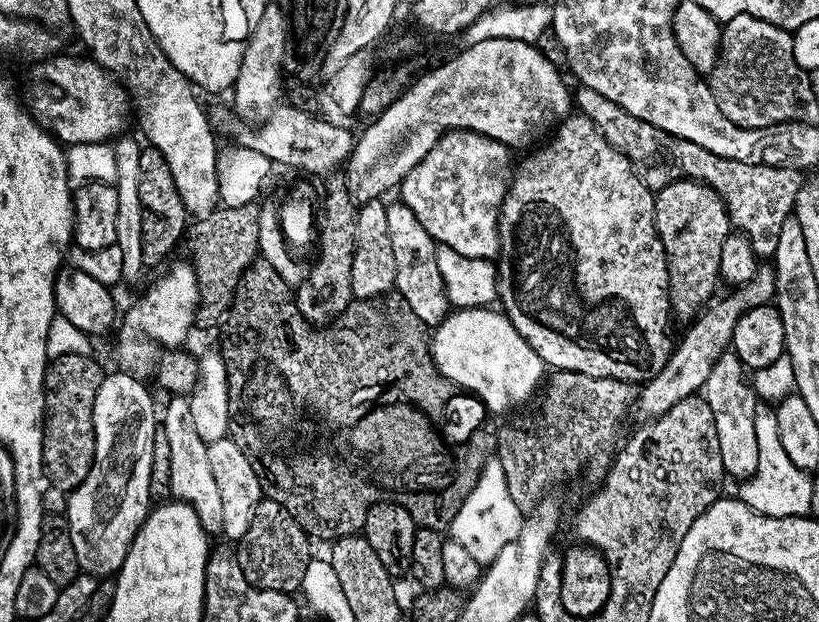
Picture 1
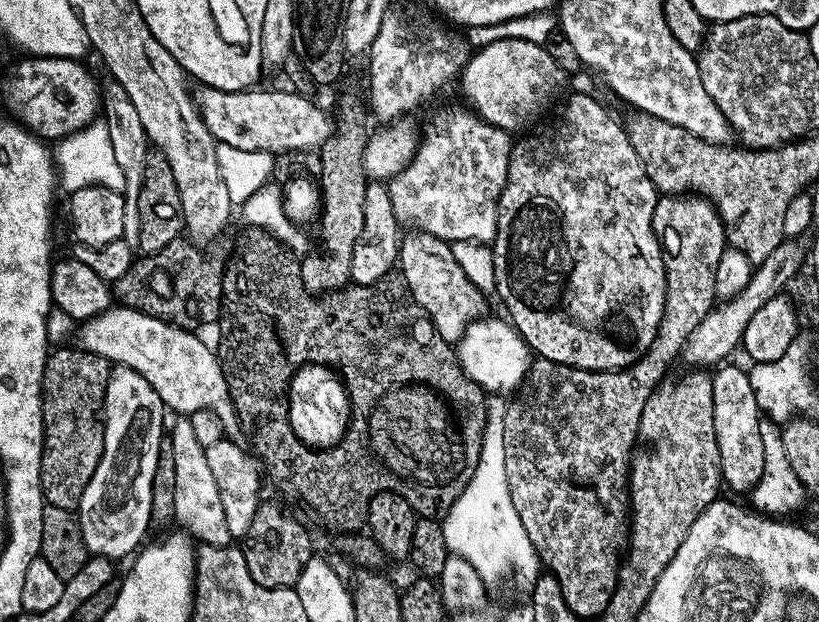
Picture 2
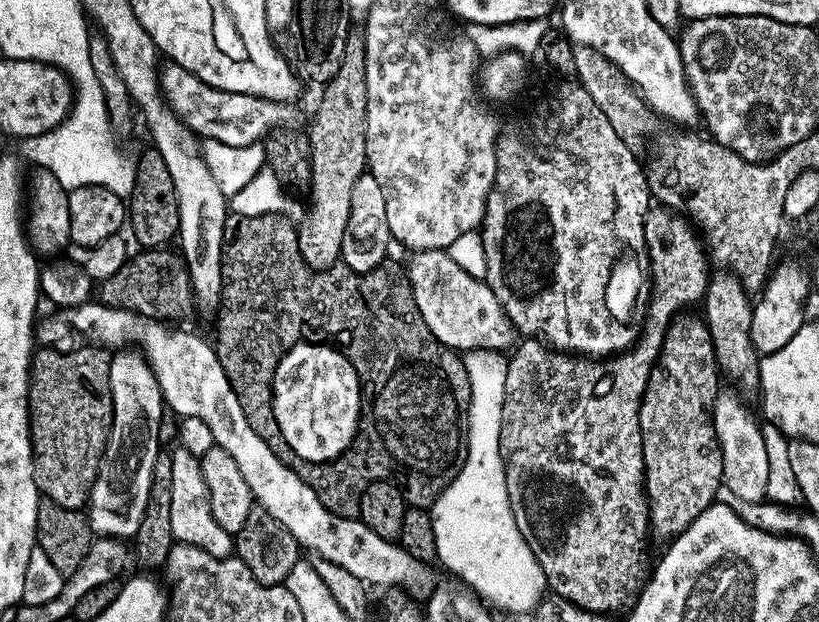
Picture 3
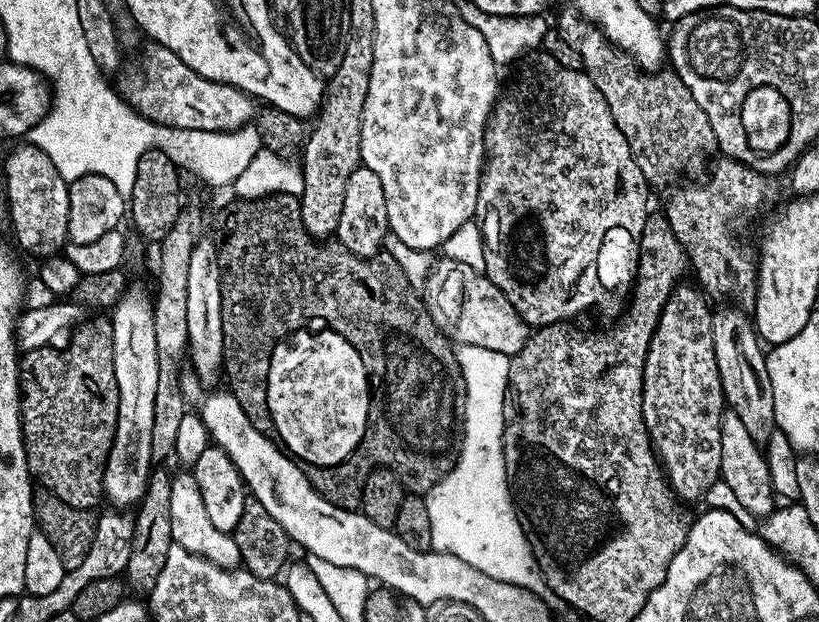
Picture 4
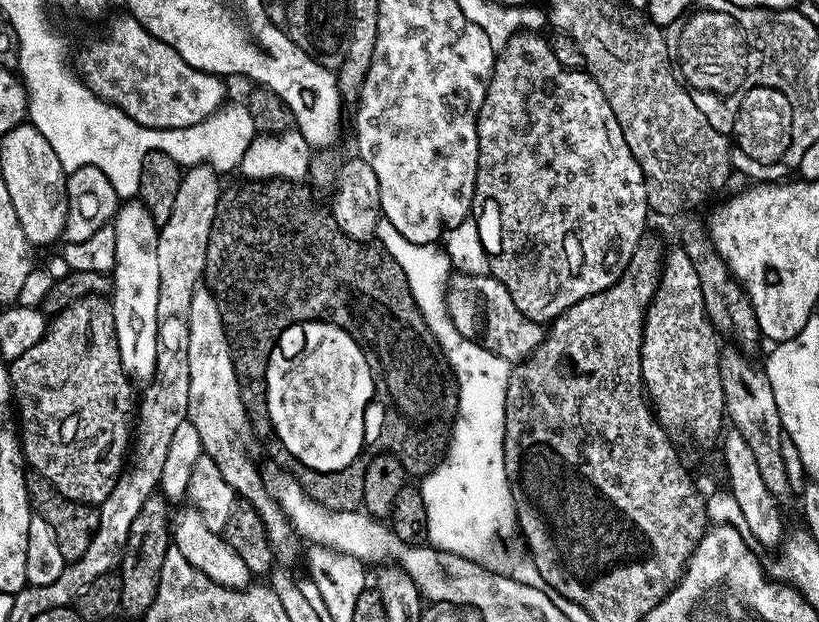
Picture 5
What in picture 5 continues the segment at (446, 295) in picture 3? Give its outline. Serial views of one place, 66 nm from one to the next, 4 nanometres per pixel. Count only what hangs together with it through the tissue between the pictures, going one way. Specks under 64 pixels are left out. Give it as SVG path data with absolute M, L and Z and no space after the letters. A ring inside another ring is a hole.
M453 273L448 282L447 310L454 326L458 326L466 339L476 341L509 362L526 359L546 335L545 325L539 320L526 318L526 314L514 306L510 290L506 290L506 286L490 274L472 276Z

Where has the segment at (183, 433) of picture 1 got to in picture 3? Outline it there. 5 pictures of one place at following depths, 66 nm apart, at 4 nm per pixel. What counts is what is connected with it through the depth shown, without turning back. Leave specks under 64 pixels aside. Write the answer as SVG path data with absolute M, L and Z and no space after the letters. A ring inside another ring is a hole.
M177 447L172 452L172 481L170 482L170 530L173 541L190 546L198 546L208 554L231 556L234 552L233 533L222 530L214 522L210 510L210 496L206 490L206 480L202 478L200 457L190 454L185 448Z

